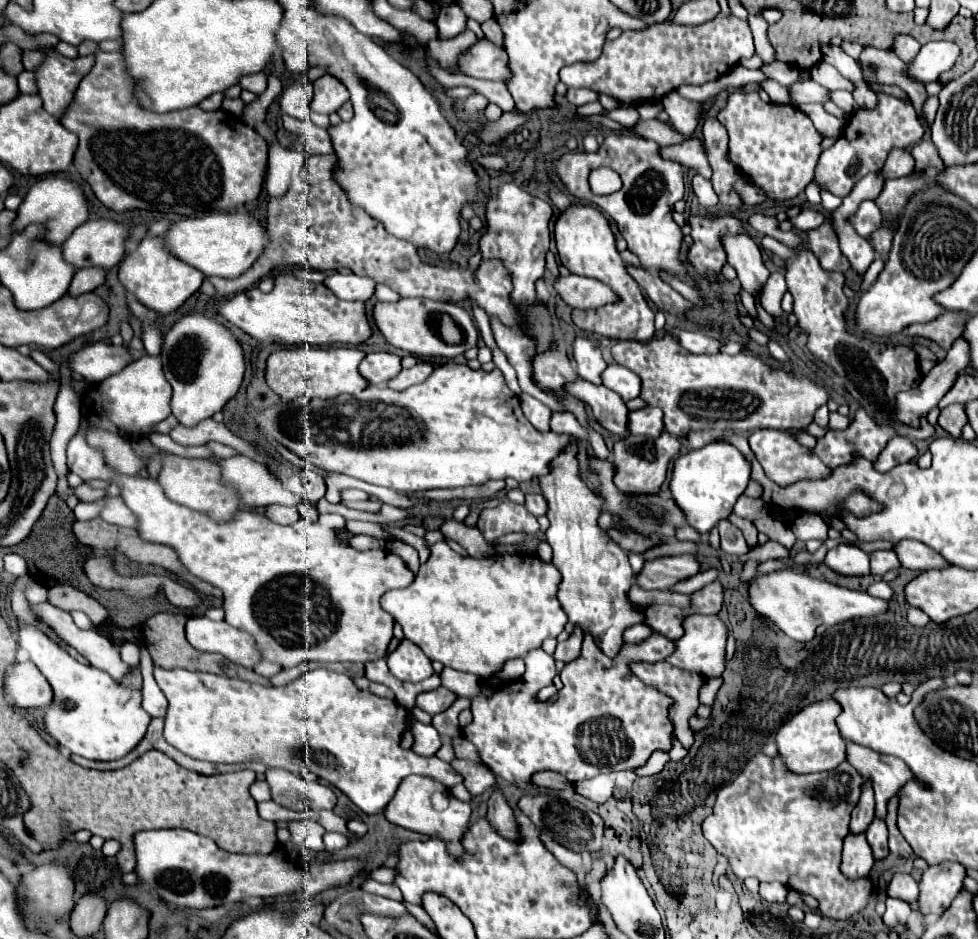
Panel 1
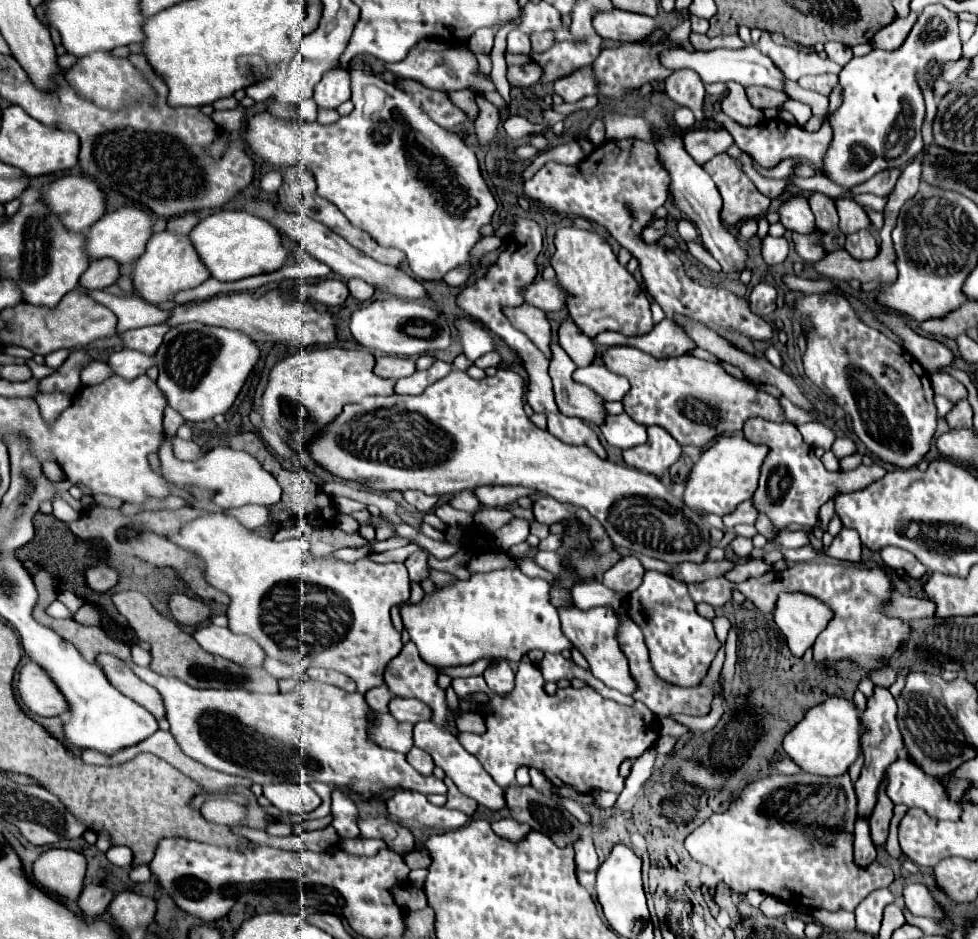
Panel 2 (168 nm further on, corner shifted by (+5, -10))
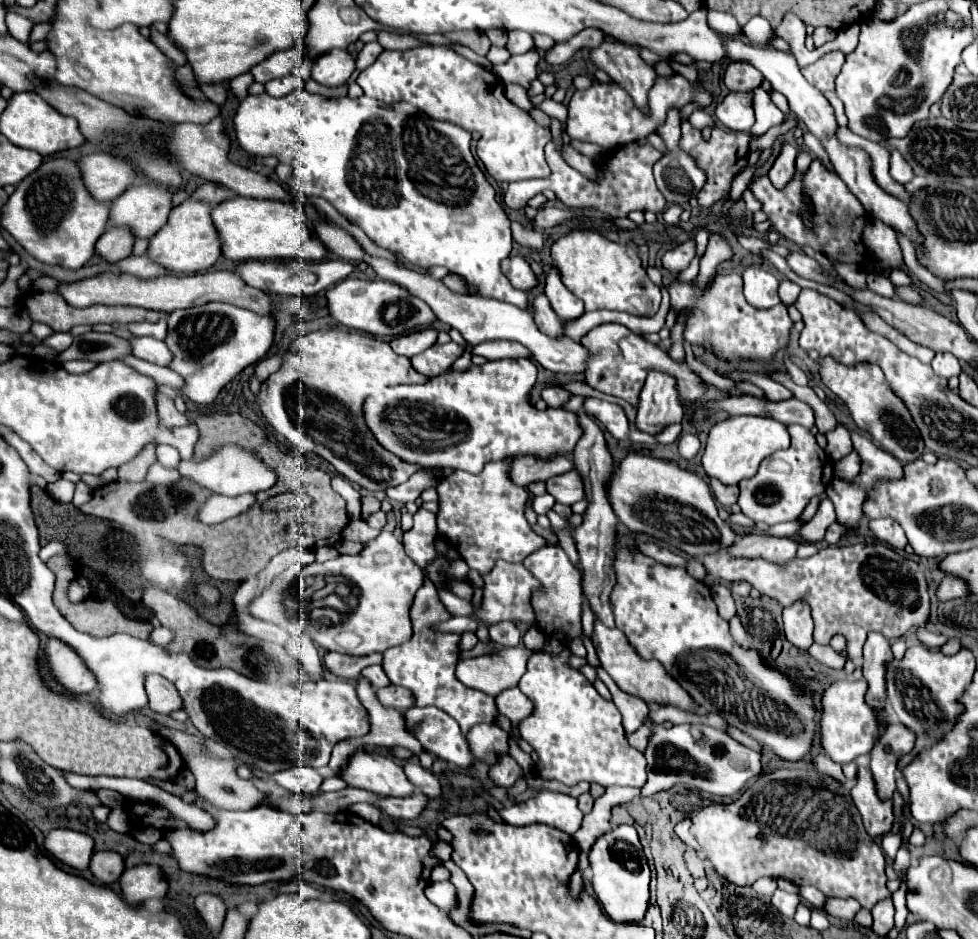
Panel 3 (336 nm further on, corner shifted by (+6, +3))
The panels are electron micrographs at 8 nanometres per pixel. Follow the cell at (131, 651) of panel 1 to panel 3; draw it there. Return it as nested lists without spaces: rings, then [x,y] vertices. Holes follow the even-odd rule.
[[[156,627],[156,629],[150,633],[150,637],[148,637],[148,639],[150,639],[152,643],[158,643],[158,645],[162,645],[162,647],[164,647],[164,645],[168,645],[168,643],[170,643],[170,639],[172,639],[172,637],[174,637],[174,635],[172,635],[172,631],[170,631],[168,627]]]

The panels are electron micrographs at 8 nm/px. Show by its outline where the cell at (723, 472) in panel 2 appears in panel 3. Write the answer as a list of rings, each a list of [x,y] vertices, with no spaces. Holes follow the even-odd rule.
[[[756,415],[726,417],[722,421],[716,421],[708,433],[702,467],[710,479],[718,479],[722,485],[738,485],[742,479],[750,479],[752,475],[756,475],[760,463],[776,449],[786,447],[790,447],[790,437],[784,423]]]

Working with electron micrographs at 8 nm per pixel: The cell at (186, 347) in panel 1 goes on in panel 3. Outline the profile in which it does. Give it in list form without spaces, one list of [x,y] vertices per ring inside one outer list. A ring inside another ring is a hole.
[[[206,303],[202,307],[182,309],[168,315],[168,335],[164,343],[170,347],[170,369],[184,379],[182,395],[192,403],[210,405],[220,389],[230,383],[246,365],[260,361],[274,339],[274,319],[256,315],[226,303]]]

